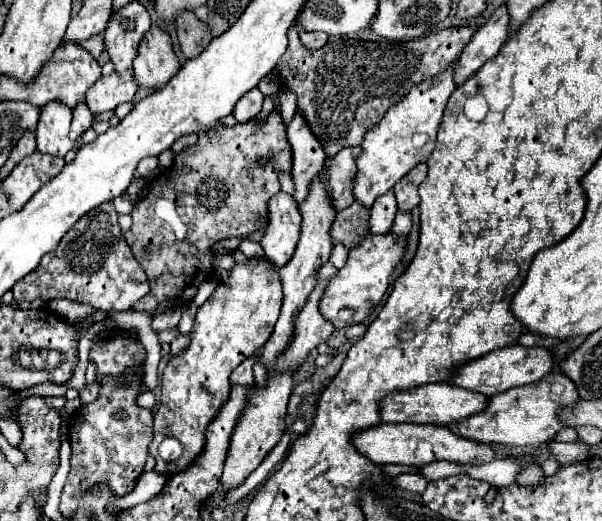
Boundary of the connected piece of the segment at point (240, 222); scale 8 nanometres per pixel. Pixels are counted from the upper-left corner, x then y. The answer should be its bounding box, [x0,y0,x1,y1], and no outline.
[124,112,292,316]

